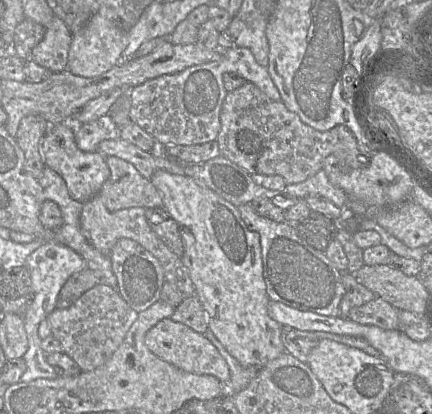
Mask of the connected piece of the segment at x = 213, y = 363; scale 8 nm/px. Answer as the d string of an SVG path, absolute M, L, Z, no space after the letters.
M165 318L153 326L145 335L145 345L159 358L194 374L209 374L218 378L226 387L230 380L230 369L217 348L201 333L185 324Z

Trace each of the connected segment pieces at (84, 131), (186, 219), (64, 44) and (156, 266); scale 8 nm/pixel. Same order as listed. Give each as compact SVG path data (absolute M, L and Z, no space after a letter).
M108 114L75 127L75 143L83 152L97 151L101 142L116 138L119 138L119 128Z
M157 170L150 177L162 195L163 208L178 223L184 244L183 264L188 268L195 286L195 295L202 304L208 329L226 350L244 367L263 367L284 353L281 325L268 314L269 297L263 276L260 235L247 228L238 208L223 199L202 182L185 175Z
M54 16L45 28L43 39L33 48L30 59L51 73L67 70L72 34L64 22Z
M119 239L111 253L111 264L117 278L117 291L127 304L138 313L160 300L165 282L164 270L159 261L136 241Z

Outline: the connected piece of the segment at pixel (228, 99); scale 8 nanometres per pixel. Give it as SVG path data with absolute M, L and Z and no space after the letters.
M246 82L226 94L220 122L216 139L220 155L250 174L280 175L286 184L297 184L323 169L324 160L330 154L352 169L368 165L368 159L361 154L359 144L345 125L337 125L328 131L318 131L302 122L282 100L271 100L251 82Z

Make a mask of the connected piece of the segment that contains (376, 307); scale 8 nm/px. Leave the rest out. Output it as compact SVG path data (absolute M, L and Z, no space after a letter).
M380 297L352 308L348 318L362 325L373 325L385 330L399 330L398 310Z

